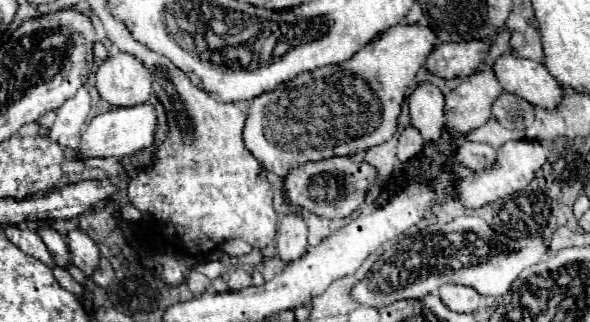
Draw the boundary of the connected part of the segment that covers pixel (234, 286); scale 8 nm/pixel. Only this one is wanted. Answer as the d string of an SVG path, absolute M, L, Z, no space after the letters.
M232 270L230 272L230 280L228 280L228 286L230 286L230 290L240 290L240 288L246 288L246 286L250 286L252 284L252 280L250 280L252 276L250 276L250 272L246 272L246 270Z

